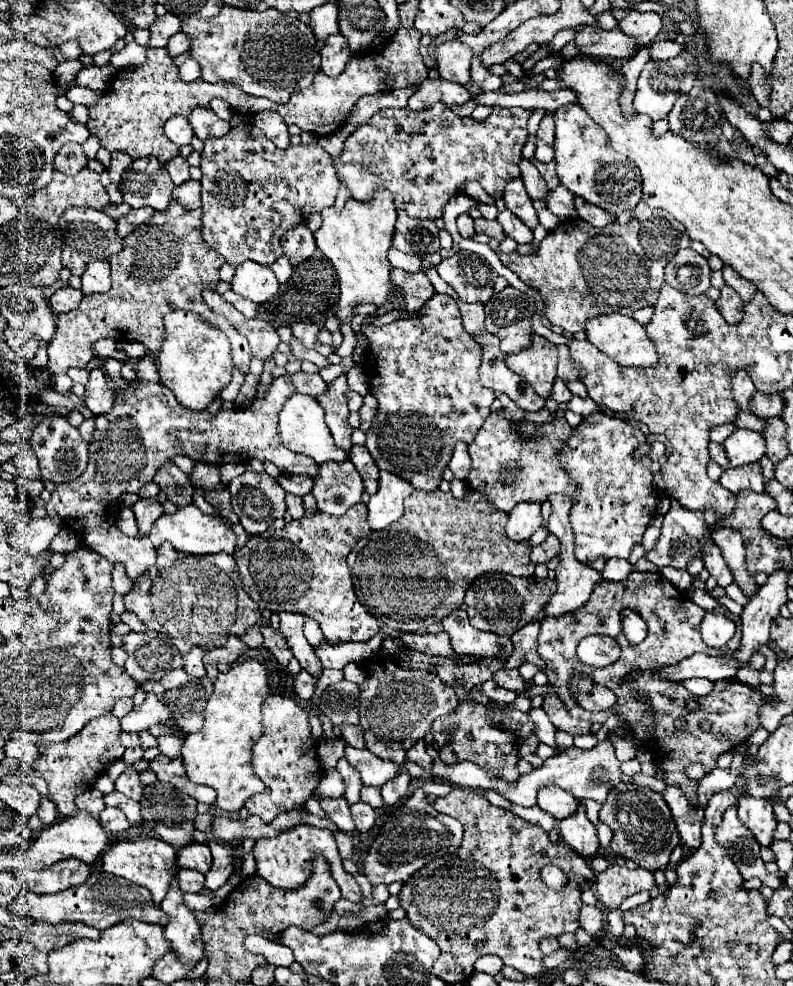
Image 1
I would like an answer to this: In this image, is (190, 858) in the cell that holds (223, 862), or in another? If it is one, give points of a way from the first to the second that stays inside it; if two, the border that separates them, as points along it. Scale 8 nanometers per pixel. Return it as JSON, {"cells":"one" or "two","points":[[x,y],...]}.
{"cells":"two","points":[[205,875],[210,871],[213,862],[211,850],[208,845]]}

